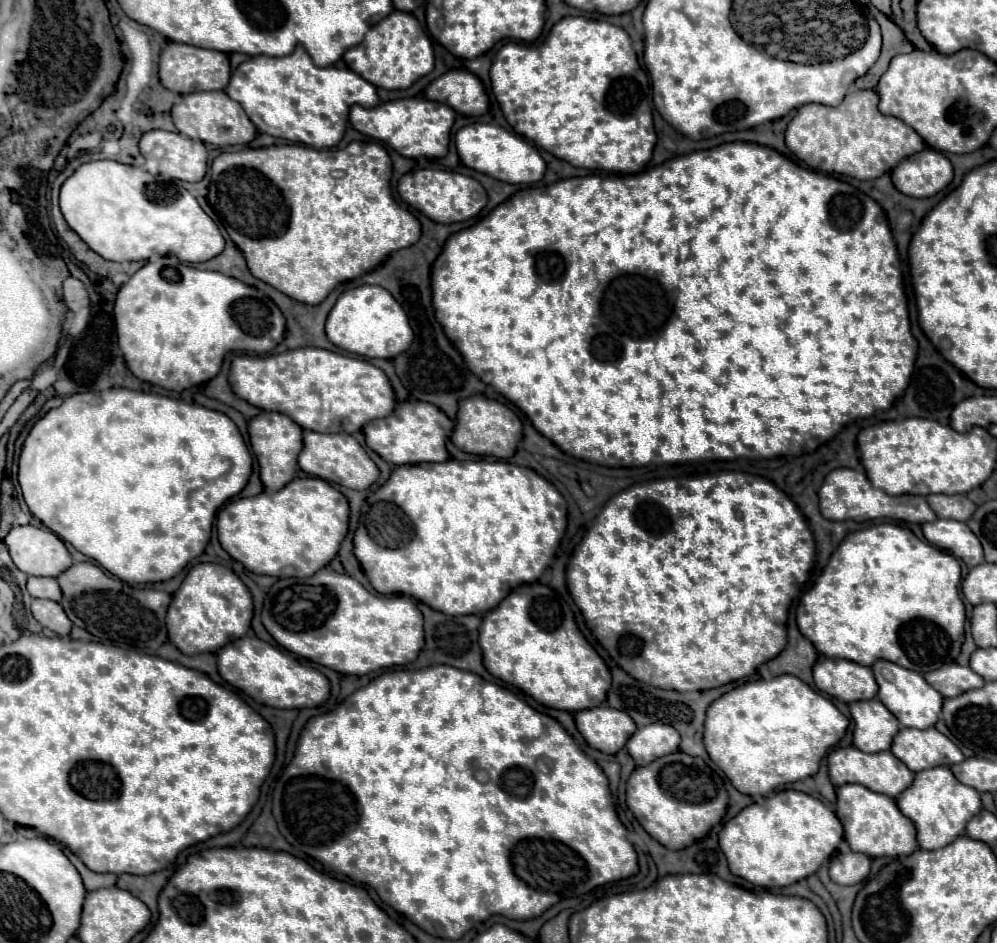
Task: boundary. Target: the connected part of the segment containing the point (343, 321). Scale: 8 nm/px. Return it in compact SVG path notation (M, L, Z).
M359 286L343 292L327 316L325 330L337 348L367 358L395 358L413 342L413 330L403 306L381 286Z

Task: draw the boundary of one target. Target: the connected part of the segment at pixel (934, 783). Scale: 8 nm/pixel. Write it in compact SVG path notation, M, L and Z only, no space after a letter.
M935 766L915 774L913 784L897 796L897 806L907 818L913 820L919 846L923 850L935 850L951 844L957 836L965 834L967 820L971 820L971 816L981 810L981 798L975 788L961 784L953 776L951 768Z

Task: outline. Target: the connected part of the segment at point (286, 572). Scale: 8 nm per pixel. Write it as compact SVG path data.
M313 476L295 478L279 492L233 500L217 514L217 532L223 550L247 570L275 578L313 576L337 556L347 530L347 498L329 482Z

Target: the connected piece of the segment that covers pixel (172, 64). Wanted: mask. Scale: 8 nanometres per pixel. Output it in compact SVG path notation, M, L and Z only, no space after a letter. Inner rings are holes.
M169 42L159 58L159 78L165 88L179 94L189 94L199 90L225 90L231 78L231 66L229 66L227 54L223 52L197 48L191 44Z

